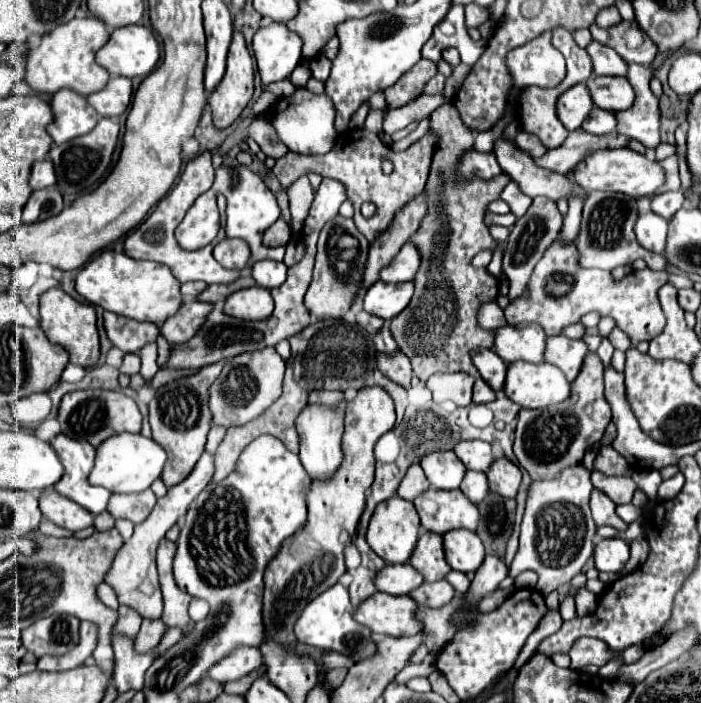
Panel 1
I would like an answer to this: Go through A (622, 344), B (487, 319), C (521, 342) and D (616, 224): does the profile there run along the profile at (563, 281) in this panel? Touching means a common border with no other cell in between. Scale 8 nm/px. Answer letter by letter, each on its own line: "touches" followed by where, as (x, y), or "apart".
A: touches (626, 334)
B: touches (503, 317)
C: touches (531, 323)
D: touches (588, 267)

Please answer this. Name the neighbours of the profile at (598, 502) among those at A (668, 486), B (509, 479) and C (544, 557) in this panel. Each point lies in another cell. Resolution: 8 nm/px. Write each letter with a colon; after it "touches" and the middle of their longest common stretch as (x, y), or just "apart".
A: apart
B: apart
C: touches (590, 508)

